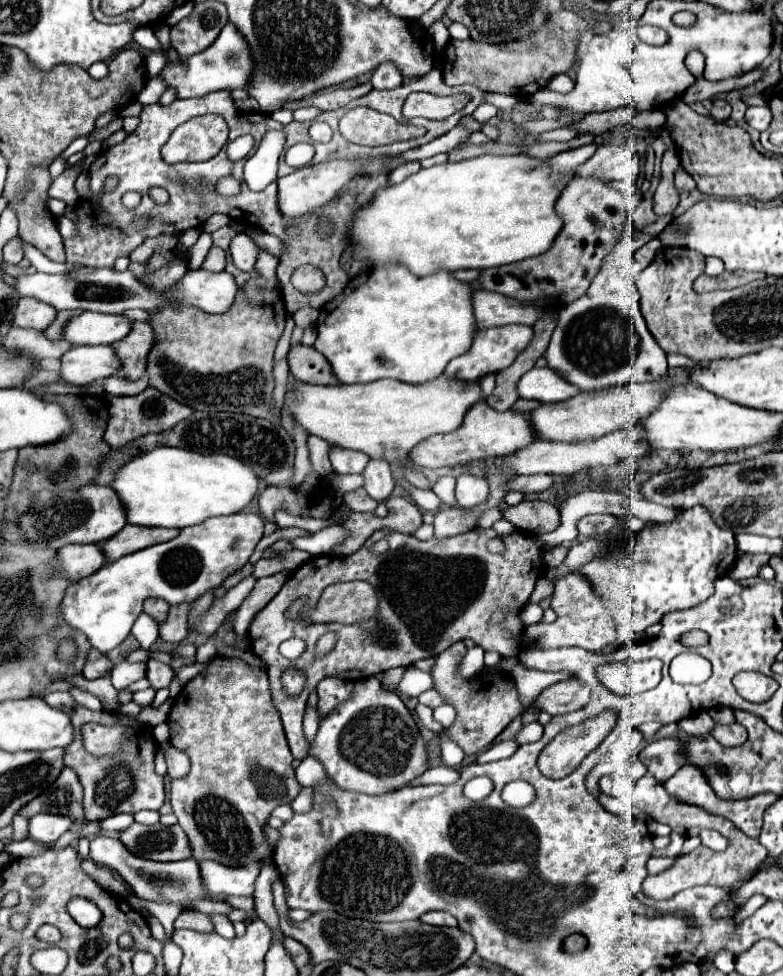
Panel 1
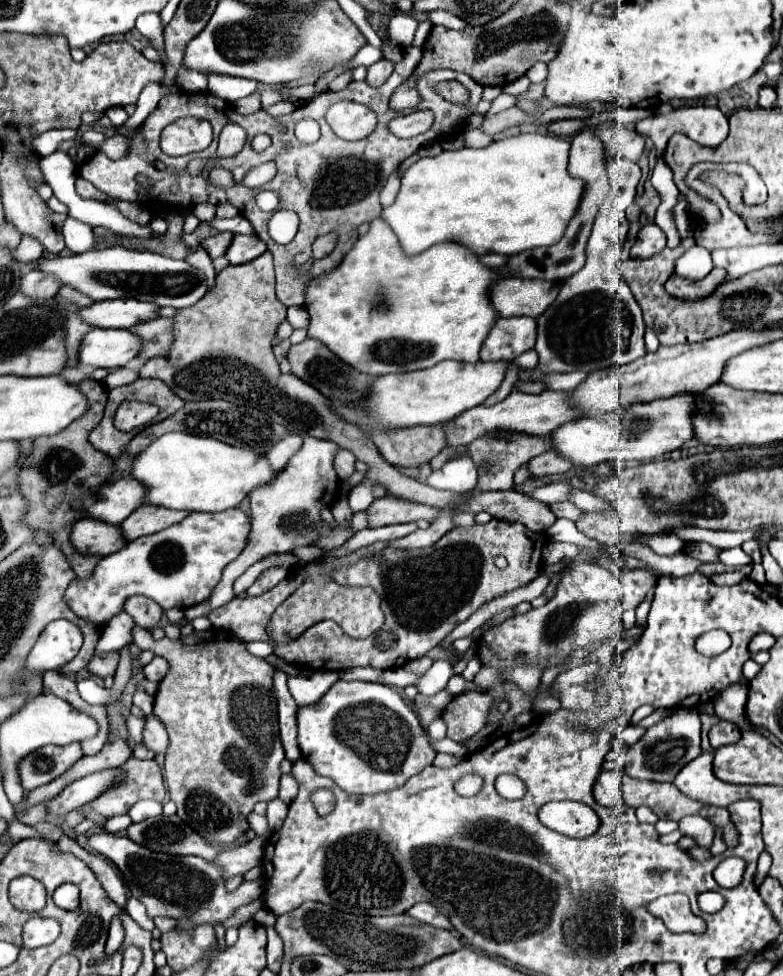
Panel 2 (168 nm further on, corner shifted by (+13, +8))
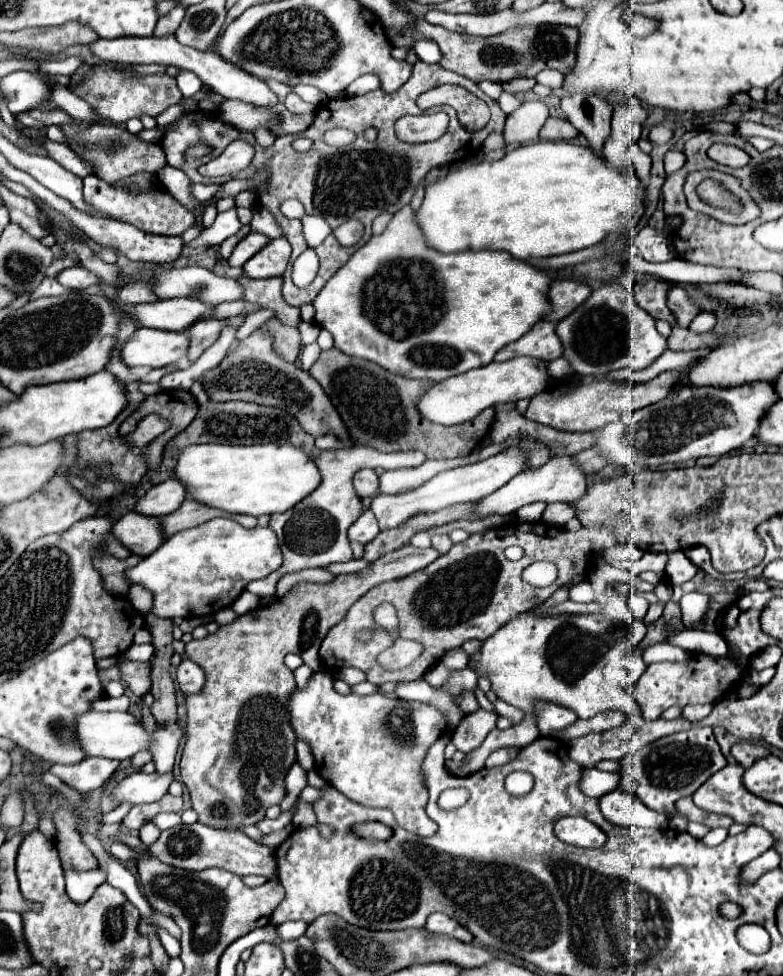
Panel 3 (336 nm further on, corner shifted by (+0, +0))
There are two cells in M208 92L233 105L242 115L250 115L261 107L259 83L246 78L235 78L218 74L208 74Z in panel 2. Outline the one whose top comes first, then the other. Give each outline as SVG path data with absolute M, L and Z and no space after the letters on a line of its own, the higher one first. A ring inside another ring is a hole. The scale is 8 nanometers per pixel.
M208 74L208 92L233 105L259 89L259 83L246 78Z
M259 89L255 90L255 93L250 94L250 96L244 99L240 99L239 102L233 104L233 107L242 115L250 115L258 112L258 110L262 109L261 92L259 92Z

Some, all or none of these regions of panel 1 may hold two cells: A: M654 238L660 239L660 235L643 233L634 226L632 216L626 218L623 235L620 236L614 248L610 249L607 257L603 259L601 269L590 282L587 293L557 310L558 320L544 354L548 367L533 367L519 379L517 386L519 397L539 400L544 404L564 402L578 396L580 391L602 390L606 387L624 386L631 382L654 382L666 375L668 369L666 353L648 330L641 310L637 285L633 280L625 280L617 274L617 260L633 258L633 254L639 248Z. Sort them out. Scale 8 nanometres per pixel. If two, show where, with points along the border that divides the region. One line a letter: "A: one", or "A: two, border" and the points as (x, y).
A: two, border (548, 367), (576, 385), (580, 390)

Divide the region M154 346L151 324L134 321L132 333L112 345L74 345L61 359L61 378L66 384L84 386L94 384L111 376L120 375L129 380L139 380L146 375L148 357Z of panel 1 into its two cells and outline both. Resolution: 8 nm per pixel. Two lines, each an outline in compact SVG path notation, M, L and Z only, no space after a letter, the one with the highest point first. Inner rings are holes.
M134 321L132 333L112 344L120 355L120 376L129 380L139 380L146 375L148 357L154 346L154 331L151 324Z
M74 345L61 359L61 378L66 384L84 386L120 375L121 360L112 345Z

